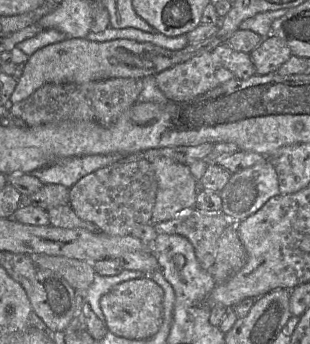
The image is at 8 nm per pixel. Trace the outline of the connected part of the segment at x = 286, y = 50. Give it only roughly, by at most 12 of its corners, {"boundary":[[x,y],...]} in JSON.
{"boundary":[[270,34],[250,56],[258,75],[275,73],[292,56]]}

